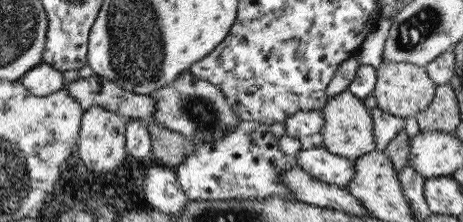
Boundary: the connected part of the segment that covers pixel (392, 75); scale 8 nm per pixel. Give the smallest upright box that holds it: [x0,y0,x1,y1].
[371,63,435,120]

